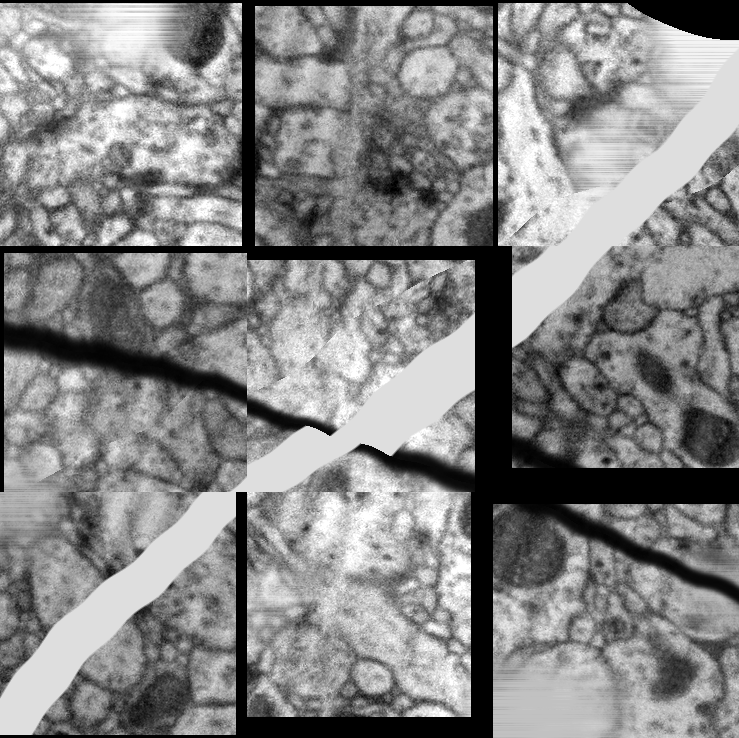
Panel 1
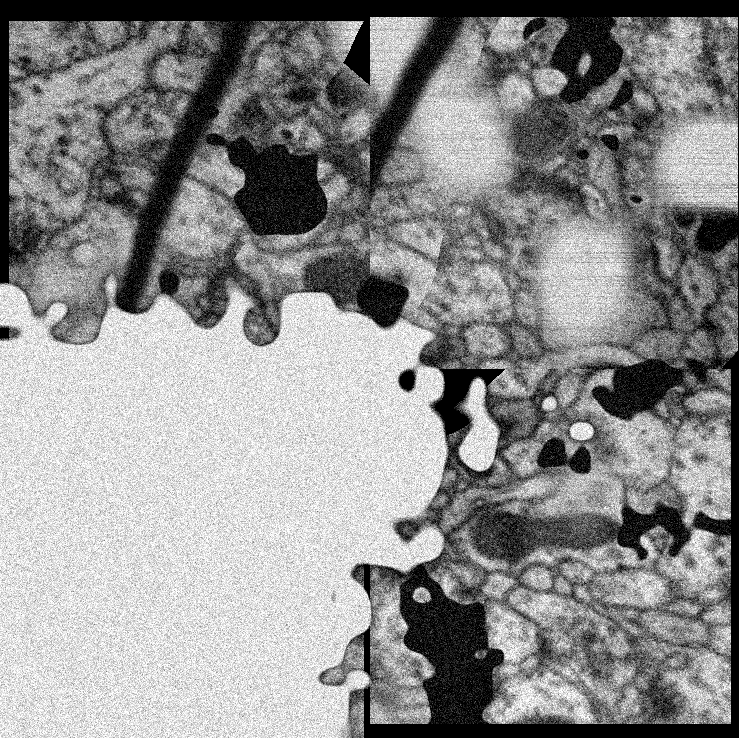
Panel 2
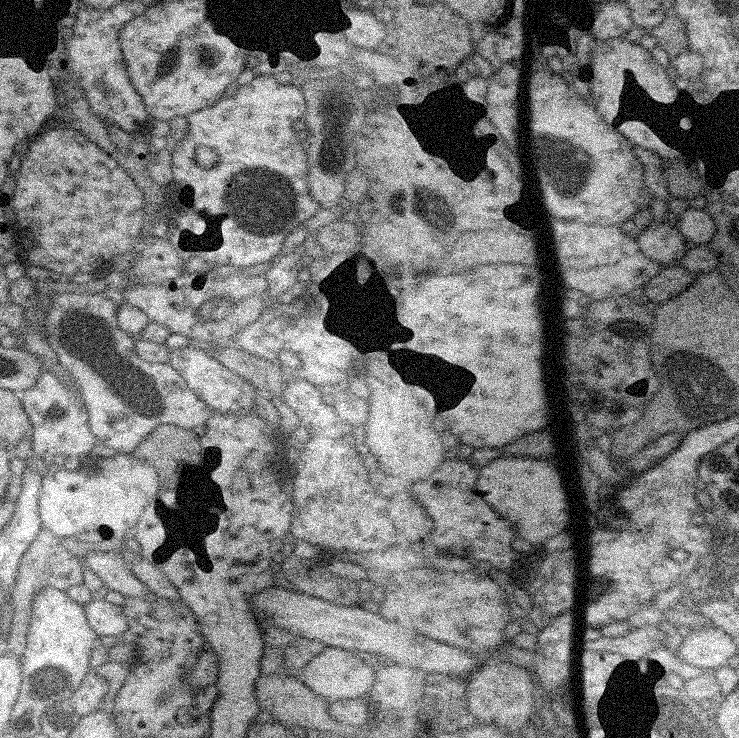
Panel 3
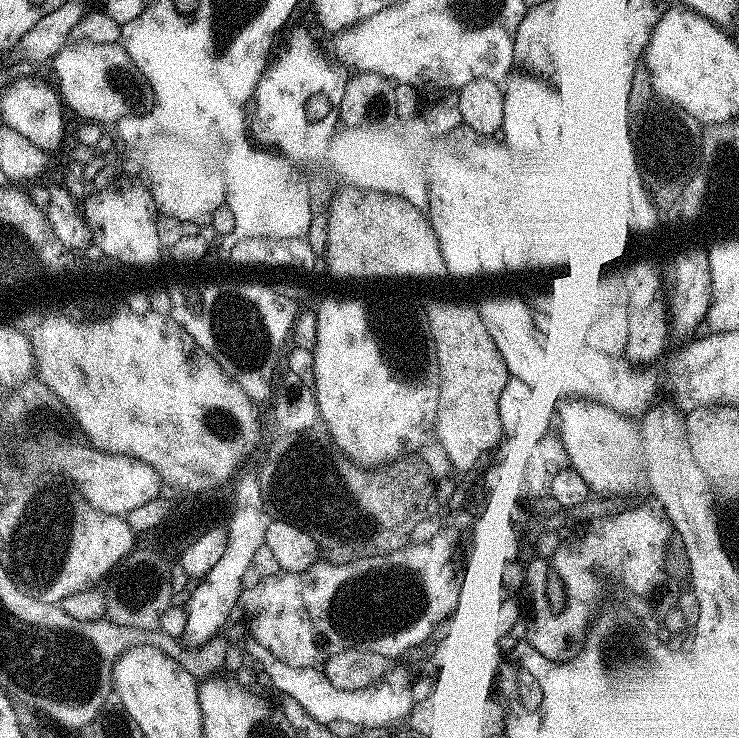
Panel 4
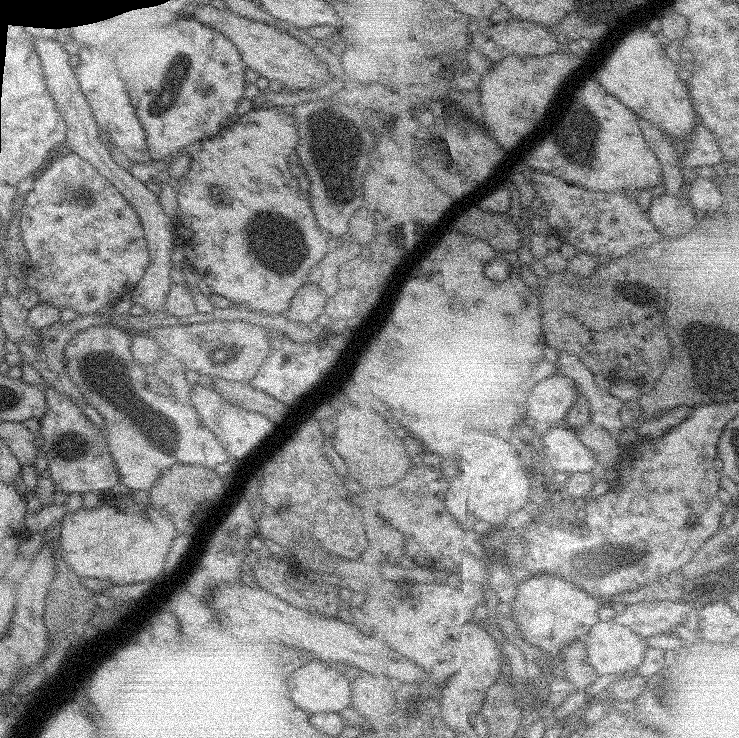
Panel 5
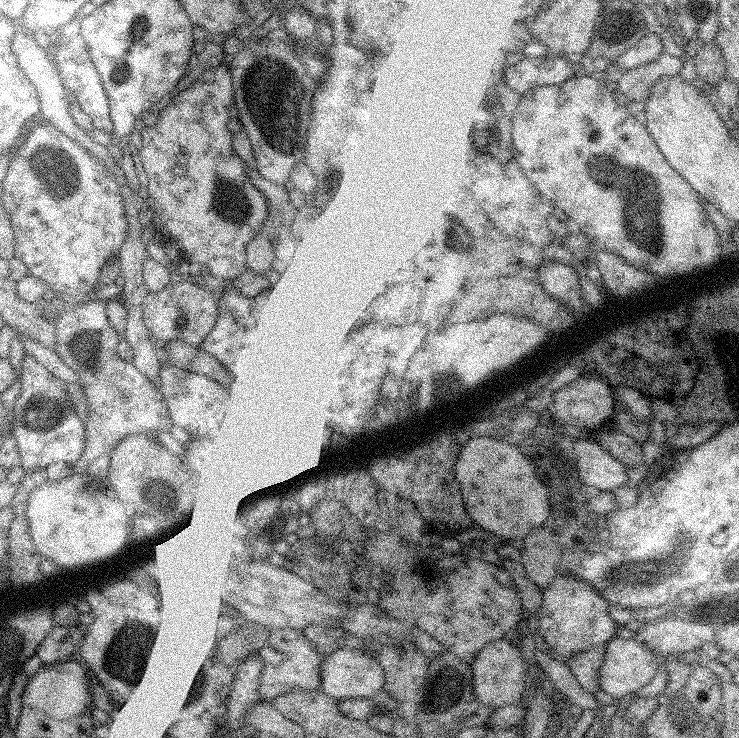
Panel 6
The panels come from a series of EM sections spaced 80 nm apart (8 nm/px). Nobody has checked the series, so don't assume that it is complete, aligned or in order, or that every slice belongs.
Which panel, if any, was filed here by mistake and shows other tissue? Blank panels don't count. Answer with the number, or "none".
4

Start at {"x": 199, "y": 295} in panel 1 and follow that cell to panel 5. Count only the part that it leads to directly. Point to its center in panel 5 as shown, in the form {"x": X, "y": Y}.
{"x": 487, "y": 469}

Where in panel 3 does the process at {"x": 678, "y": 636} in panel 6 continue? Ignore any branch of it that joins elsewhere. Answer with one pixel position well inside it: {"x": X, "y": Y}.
{"x": 643, "y": 640}

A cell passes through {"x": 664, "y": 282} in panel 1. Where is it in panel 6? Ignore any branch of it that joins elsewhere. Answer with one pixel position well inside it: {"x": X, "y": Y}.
{"x": 78, "y": 526}

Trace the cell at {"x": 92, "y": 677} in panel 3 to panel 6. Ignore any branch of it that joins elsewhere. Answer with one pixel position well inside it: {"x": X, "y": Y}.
{"x": 58, "y": 645}

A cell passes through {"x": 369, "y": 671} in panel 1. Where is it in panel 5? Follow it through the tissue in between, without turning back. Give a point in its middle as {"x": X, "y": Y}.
{"x": 358, "y": 63}

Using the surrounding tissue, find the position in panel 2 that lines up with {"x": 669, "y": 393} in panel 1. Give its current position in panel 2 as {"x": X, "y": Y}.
{"x": 557, "y": 533}

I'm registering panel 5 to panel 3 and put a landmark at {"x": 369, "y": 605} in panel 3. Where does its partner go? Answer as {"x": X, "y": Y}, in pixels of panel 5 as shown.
{"x": 344, "y": 616}

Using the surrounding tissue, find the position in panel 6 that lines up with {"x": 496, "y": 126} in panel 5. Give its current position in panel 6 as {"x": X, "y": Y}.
{"x": 525, "y": 163}

